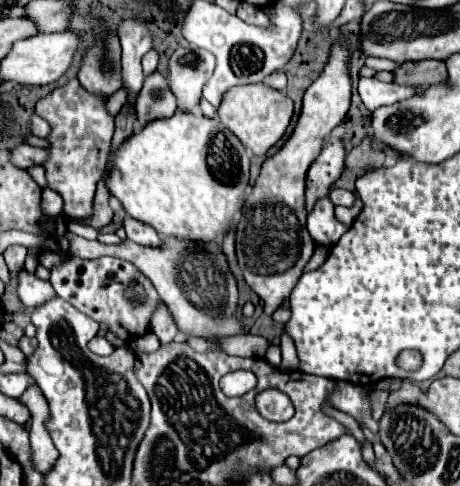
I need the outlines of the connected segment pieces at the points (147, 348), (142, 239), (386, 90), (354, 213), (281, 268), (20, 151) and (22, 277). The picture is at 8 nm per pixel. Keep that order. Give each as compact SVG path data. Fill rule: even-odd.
M152 331L132 343L132 349L134 349L136 353L152 353L152 351L156 351L158 347L160 347L160 341L158 341L158 337L156 337Z
M124 217L122 227L128 235L128 239L132 239L134 243L142 243L142 245L154 245L158 247L162 241L158 237L158 233L154 231L154 227L150 227L148 223L140 223L134 217Z
M364 77L358 81L358 93L362 97L362 103L368 111L376 111L378 107L398 103L402 99L414 97L416 91L412 87L402 87L402 85L392 85L392 83L382 83L374 77Z
M356 195L356 205L354 207L350 207L350 209L346 209L346 207L336 207L334 209L334 215L336 215L336 219L340 221L340 223L344 223L346 227L350 227L350 223L358 217L358 211L362 209L362 201L360 201L360 197Z
M340 39L332 47L332 55L328 65L324 67L322 75L306 89L304 101L302 101L302 111L296 121L296 127L288 141L274 153L272 157L266 157L262 163L262 171L256 179L256 185L252 187L252 193L246 197L244 207L242 207L242 219L236 227L236 257L244 273L244 281L250 285L252 291L260 295L264 301L264 311L266 315L272 315L280 303L284 303L292 289L296 287L304 265L308 263L310 255L314 253L314 241L306 229L306 207L304 207L304 189L306 189L306 173L312 161L318 157L322 151L326 135L346 117L348 107L350 107L350 95L352 95L352 83L348 75L348 51L344 47L344 39Z
M20 143L14 149L10 149L10 161L16 163L16 167L20 167L20 169L28 169L32 165L40 165L42 159L46 159L46 151L40 149L40 147L32 147L32 145Z
M24 267L18 271L18 295L28 309L38 307L40 303L46 303L48 299L56 297L50 281L38 279L36 275L28 273Z

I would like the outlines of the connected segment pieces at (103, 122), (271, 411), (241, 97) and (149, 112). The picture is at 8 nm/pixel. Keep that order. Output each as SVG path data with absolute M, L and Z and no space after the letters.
M76 77L66 85L56 87L50 95L38 99L36 115L50 123L48 159L42 163L46 169L48 187L64 199L64 215L70 219L90 219L96 195L96 185L104 177L110 141L114 133L114 117L106 111L106 99L100 93L86 91Z
M266 389L258 393L256 407L260 415L268 421L288 421L294 415L292 401L282 391L276 389Z
M264 83L232 87L230 91L224 93L222 103L218 107L220 121L242 139L242 143L252 151L252 155L266 155L266 151L272 145L276 145L278 139L282 139L286 127L290 125L292 113L294 113L292 99Z
M154 71L144 79L144 85L140 93L136 95L136 113L138 123L150 123L154 119L166 119L174 115L176 111L176 97L172 95L172 89L168 87L168 81Z

